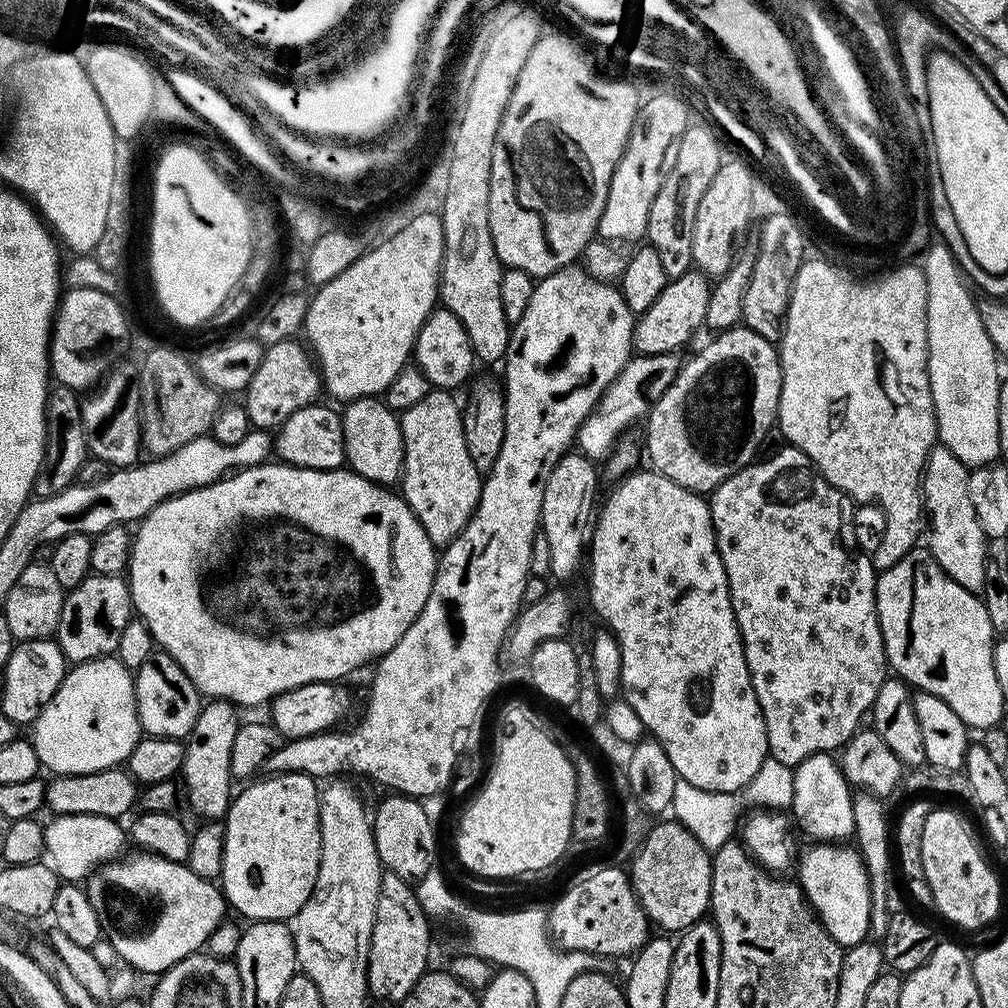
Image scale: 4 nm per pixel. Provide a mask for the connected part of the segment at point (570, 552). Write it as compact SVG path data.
M567 452L561 456L554 470L551 471L550 478L547 479L546 490L543 491L540 532L546 538L550 549L551 570L549 575L552 578L555 577L558 580L556 582L560 584L566 584L566 581L575 576L579 566L580 569L582 566L588 525L595 505L595 468L597 468L595 463L589 460L585 454Z

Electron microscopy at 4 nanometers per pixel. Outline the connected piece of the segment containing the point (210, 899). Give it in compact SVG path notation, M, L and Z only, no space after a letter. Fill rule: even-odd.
M136 850L133 851L133 853L133 856L124 854L117 859L109 860L108 863L102 864L99 868L93 870L91 876L87 877L86 880L86 893L90 906L94 908L94 912L100 923L103 939L109 940L113 944L113 949L117 957L119 957L121 961L124 960L123 963L137 973L153 972L153 974L159 974L165 972L167 968L174 966L180 960L185 960L187 956L199 953L201 949L207 945L210 934L214 934L214 930L219 924L225 923L226 916L224 916L224 908L226 909L226 901L223 891L221 891L213 881L207 880L206 878L198 878L198 874L194 874L194 870L190 870L187 864L170 862L166 858L155 856L153 852Z

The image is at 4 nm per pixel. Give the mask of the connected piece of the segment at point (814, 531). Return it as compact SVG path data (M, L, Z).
M787 446L768 459L753 462L741 472L726 478L710 494L708 509L712 515L712 525L716 535L718 554L728 579L728 593L734 610L736 625L740 631L740 641L744 647L746 666L754 686L754 694L760 703L760 709L766 722L768 754L771 759L782 762L786 767L795 769L806 758L819 752L835 753L843 749L848 739L861 727L860 719L869 715L874 698L884 684L889 671L888 656L884 653L884 639L880 629L880 619L876 609L876 577L878 569L871 555L856 545L856 528L852 525L852 516L848 511L854 508L853 501L839 492L830 481L824 479L812 467L812 459L799 448Z

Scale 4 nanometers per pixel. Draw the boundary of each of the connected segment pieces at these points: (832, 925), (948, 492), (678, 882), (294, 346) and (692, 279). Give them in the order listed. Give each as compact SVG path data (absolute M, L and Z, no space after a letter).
M816 842L811 845L812 849L805 854L804 857L799 857L798 866L800 862L800 877L798 883L804 889L804 895L808 898L808 903L812 905L815 913L820 918L821 924L824 925L825 930L830 934L830 938L834 938L834 942L838 942L840 947L847 950L853 948L856 944L863 944L870 936L870 918L872 917L872 881L868 875L868 868L864 865L864 859L860 856L859 851L855 847L845 846L840 842Z
M937 446L928 456L928 463L922 477L922 499L926 505L927 551L946 570L946 574L958 586L977 594L984 591L986 568L990 559L989 541L978 522L978 514L974 514L973 503L970 502L970 486L968 485L970 470L950 449Z
M666 818L668 820L664 822L660 822L656 825L651 825L649 827L649 831L647 834L647 838L644 840L644 844L640 847L639 851L633 856L631 862L628 866L629 880L632 884L632 888L636 892L636 897L639 899L641 906L643 906L644 912L647 914L649 921L656 927L656 925L660 926L661 931L673 934L681 934L695 923L701 921L711 909L712 903L712 876L713 876L713 868L712 868L712 858L711 853L707 852L707 850L702 846L700 842L685 827L682 827L680 823L678 823L674 818Z
M291 338L264 348L258 370L254 370L250 386L242 393L242 407L253 429L276 430L296 410L317 403L320 392L322 396L322 377L311 351L299 339Z
M699 270L682 274L682 278L669 280L668 285L654 300L650 310L639 313L632 329L632 342L637 353L649 356L663 352L676 352L695 334L705 327L706 306L710 306L712 284L709 277Z

